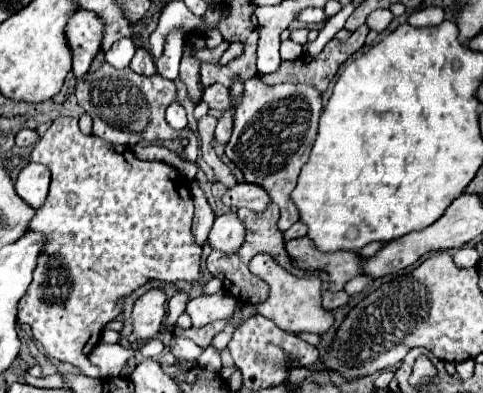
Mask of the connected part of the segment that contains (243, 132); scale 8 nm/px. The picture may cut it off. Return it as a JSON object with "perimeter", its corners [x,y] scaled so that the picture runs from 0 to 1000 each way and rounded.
{"perimeter":[[[520,198],[503,214],[503,239],[495,244],[495,260],[487,270],[487,316],[482,316],[482,346],[466,372],[466,392],[487,412],[511,463],[545,473],[557,494],[561,509],[582,529],[582,555],[578,555],[578,585],[602,580],[619,560],[619,534],[611,514],[602,509],[602,489],[615,473],[615,453],[623,427],[636,417],[652,341],[656,341],[656,310],[665,290],[665,244],[652,224],[627,219],[627,214],[573,214],[573,219],[553,219],[536,209],[536,198]]]}

